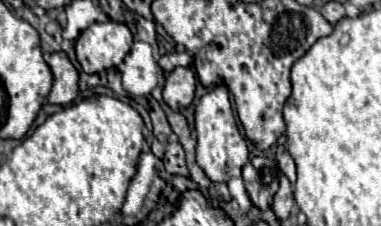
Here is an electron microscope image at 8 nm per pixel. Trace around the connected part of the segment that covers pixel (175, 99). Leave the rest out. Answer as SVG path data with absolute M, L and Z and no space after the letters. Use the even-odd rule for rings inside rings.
M176 67L166 75L162 97L168 107L180 111L192 103L194 89L196 89L194 71L190 67Z

